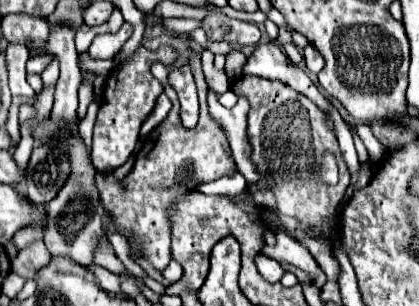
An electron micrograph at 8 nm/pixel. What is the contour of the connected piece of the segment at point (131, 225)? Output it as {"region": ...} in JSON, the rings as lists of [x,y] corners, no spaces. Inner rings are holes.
{"region":[[[170,36],[144,40],[142,44],[152,52],[156,52],[162,44],[168,44],[178,54],[176,66],[182,66],[186,62],[192,66],[192,74],[196,78],[198,96],[200,96],[200,122],[192,130],[182,128],[180,118],[178,118],[178,112],[180,112],[178,96],[172,90],[172,86],[168,84],[168,72],[172,66],[166,66],[162,62],[154,62],[150,66],[150,72],[164,86],[164,94],[170,98],[172,110],[166,116],[166,120],[144,140],[144,146],[136,156],[136,162],[140,166],[134,166],[132,172],[124,180],[118,180],[112,172],[96,172],[96,188],[100,194],[100,204],[106,208],[108,216],[114,220],[118,230],[128,238],[130,258],[136,260],[134,250],[138,250],[158,272],[162,272],[170,262],[168,218],[166,218],[168,202],[178,192],[190,192],[202,182],[212,182],[212,180],[218,180],[222,176],[232,176],[236,172],[236,164],[234,164],[234,158],[230,154],[226,132],[222,132],[222,126],[208,112],[208,104],[206,104],[208,86],[206,86],[202,66],[200,66],[202,48],[194,40],[182,42],[182,40],[174,40]],[[188,48],[194,50],[192,56],[188,56]]]}

